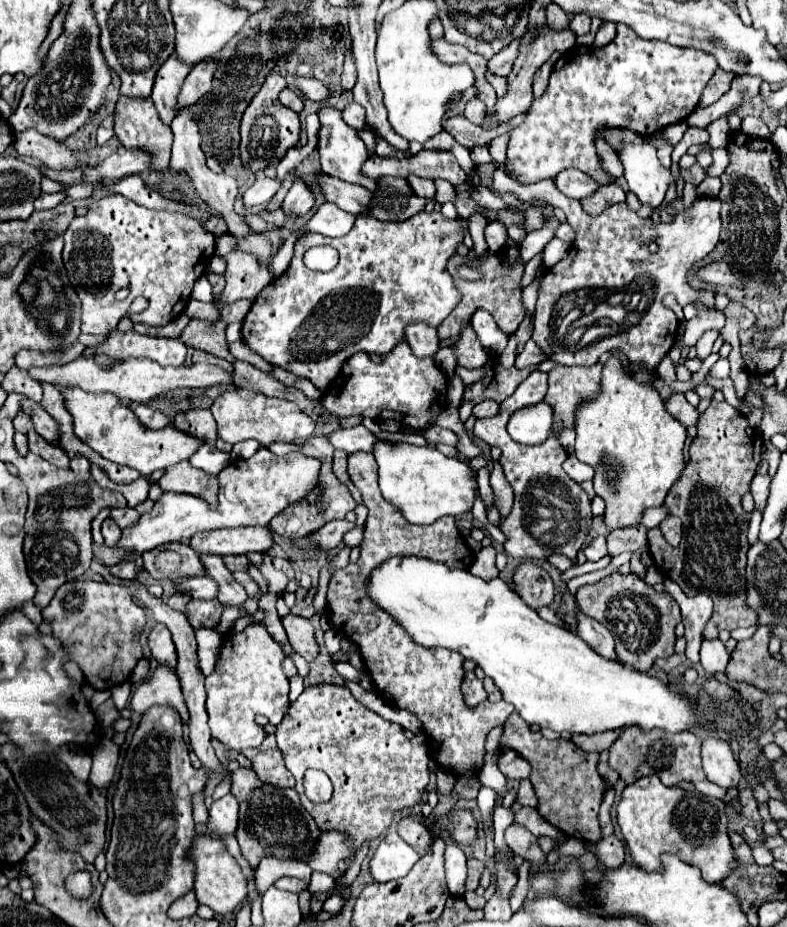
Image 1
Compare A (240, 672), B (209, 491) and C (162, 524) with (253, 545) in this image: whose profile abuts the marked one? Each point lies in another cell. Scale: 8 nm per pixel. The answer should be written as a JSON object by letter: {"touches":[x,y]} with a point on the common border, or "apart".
{"A":"apart","B":"apart","C":{"touches":[229,526]}}

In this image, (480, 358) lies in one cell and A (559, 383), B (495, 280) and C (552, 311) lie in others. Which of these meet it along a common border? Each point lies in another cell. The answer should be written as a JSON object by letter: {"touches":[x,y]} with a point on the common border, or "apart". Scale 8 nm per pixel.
{"A":"apart","B":{"touches":[459,333]},"C":"apart"}

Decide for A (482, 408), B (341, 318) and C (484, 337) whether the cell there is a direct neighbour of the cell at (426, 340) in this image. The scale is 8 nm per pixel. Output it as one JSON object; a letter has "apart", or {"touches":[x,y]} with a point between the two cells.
{"A":"apart","B":{"touches":[418,322]},"C":"apart"}

